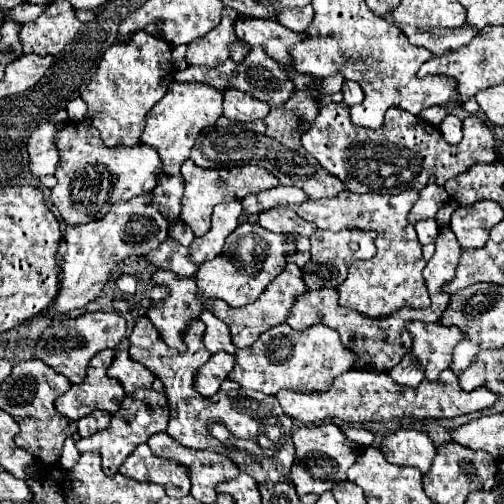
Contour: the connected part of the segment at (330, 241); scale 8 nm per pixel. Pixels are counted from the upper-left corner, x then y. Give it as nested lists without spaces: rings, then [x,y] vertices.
[[[317,229],[311,239],[311,259],[303,269],[303,281],[309,289],[317,287],[337,287],[345,277],[347,269],[357,259],[371,259],[375,255],[375,231],[363,229],[343,229],[343,231],[321,231]]]

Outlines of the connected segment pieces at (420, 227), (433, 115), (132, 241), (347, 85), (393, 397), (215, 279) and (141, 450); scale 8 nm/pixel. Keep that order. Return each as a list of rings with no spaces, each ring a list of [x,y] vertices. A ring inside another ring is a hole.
[[[435,219],[419,221],[419,223],[415,225],[415,231],[417,231],[417,237],[419,237],[419,243],[421,243],[421,245],[433,243],[435,237],[437,237],[437,223],[435,223]]]
[[[431,107],[431,109],[425,109],[425,111],[421,111],[421,119],[423,121],[427,121],[427,123],[431,123],[431,125],[439,125],[443,119],[445,119],[445,115],[447,115],[447,111],[443,109],[443,107]]]
[[[151,193],[137,195],[129,201],[115,203],[103,219],[85,223],[83,227],[67,227],[65,231],[65,255],[63,255],[63,273],[61,273],[61,293],[55,303],[47,309],[47,315],[67,315],[69,311],[83,309],[89,301],[97,299],[107,281],[113,275],[113,269],[123,263],[127,257],[143,257],[147,251],[155,251],[167,239],[169,223],[147,203]]]
[[[345,81],[343,83],[343,103],[357,105],[357,103],[363,103],[363,99],[365,99],[365,93],[359,87],[359,83],[355,83],[355,81]]]
[[[351,369],[333,381],[333,387],[327,393],[297,393],[297,391],[279,391],[277,399],[285,415],[297,419],[299,423],[319,423],[329,419],[341,419],[345,423],[369,423],[369,421],[395,421],[395,419],[453,419],[469,415],[481,409],[491,407],[499,395],[487,391],[487,387],[477,387],[473,391],[463,391],[455,379],[453,371],[443,371],[435,383],[421,381],[419,387],[397,385],[385,373],[369,373]]]
[[[259,223],[237,225],[237,229],[227,235],[223,253],[199,265],[199,271],[195,273],[199,293],[203,297],[219,297],[231,307],[253,303],[263,293],[263,289],[285,269],[287,257],[297,251],[295,241],[295,233],[291,239],[287,239],[287,235],[275,235],[273,231],[259,227]]]
[[[147,443],[139,445],[119,467],[119,473],[147,483],[161,483],[169,497],[185,497],[191,489],[191,479],[187,475],[187,467],[181,463],[171,463],[169,459],[159,459]]]

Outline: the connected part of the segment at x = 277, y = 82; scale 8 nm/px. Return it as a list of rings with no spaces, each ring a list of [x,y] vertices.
[[[251,47],[251,51],[247,53],[247,57],[241,63],[235,63],[233,59],[227,59],[223,65],[217,65],[213,69],[209,69],[209,67],[179,69],[179,71],[175,71],[175,81],[181,81],[181,83],[207,83],[207,85],[215,87],[221,93],[227,87],[235,87],[237,91],[251,93],[253,97],[257,97],[261,101],[267,101],[271,107],[281,107],[295,89],[295,85],[287,79],[285,71],[281,71],[281,67],[271,57],[267,57],[261,47]]]

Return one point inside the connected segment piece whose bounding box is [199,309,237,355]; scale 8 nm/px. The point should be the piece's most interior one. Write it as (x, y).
(217, 336)

